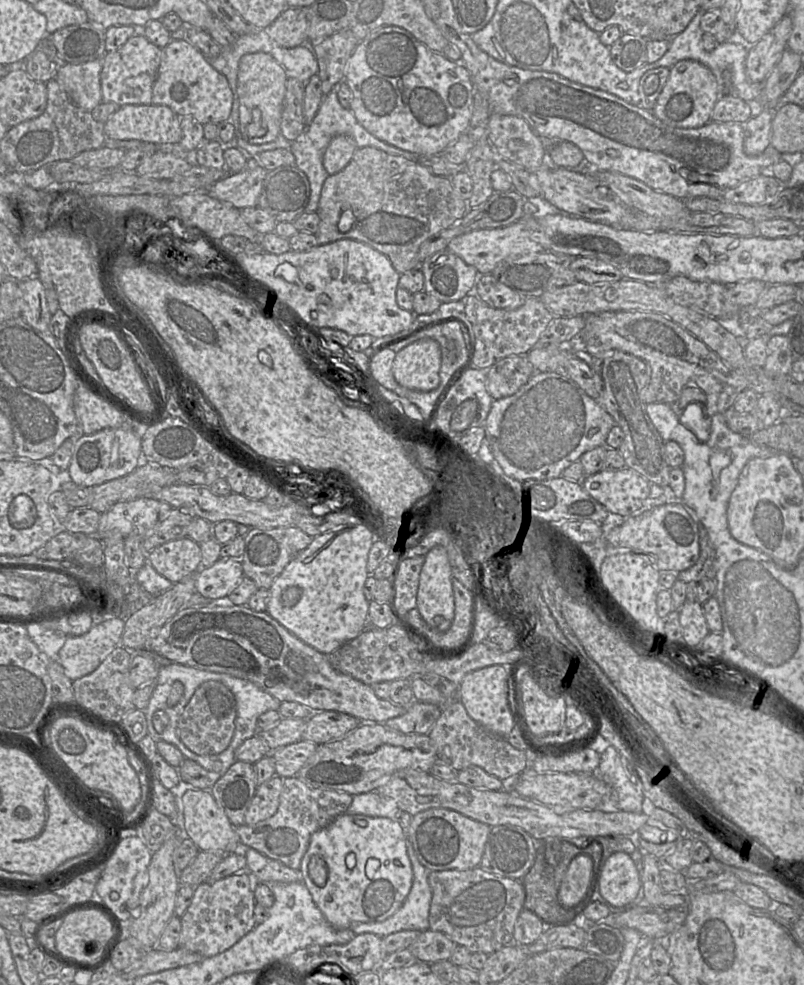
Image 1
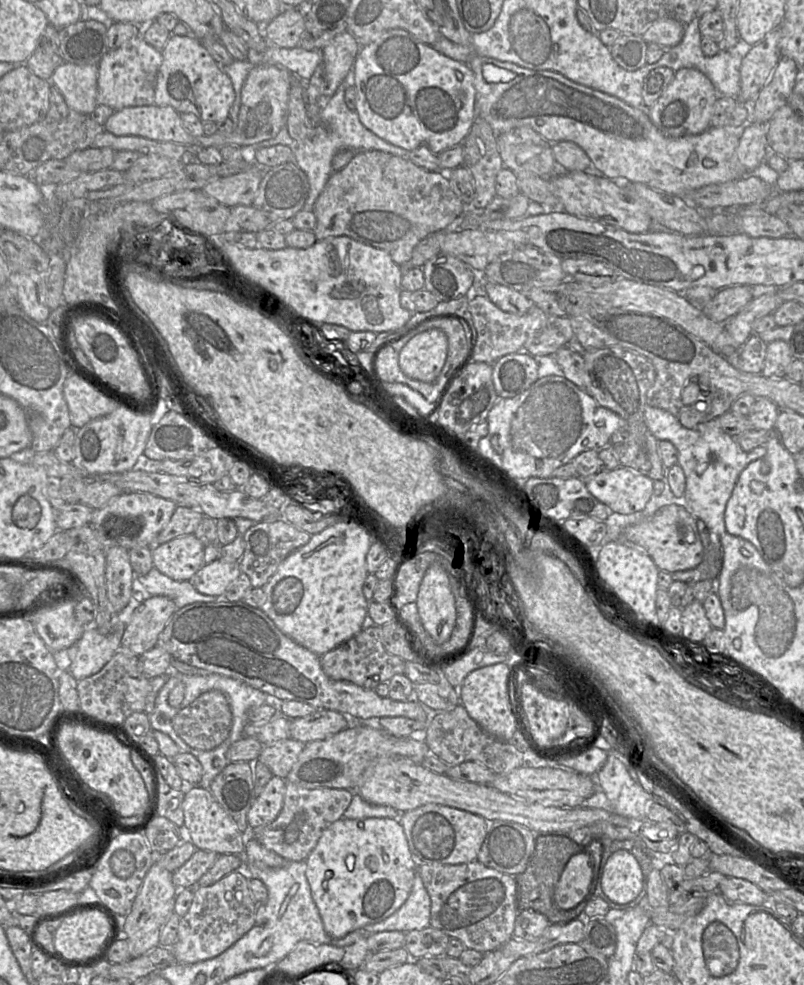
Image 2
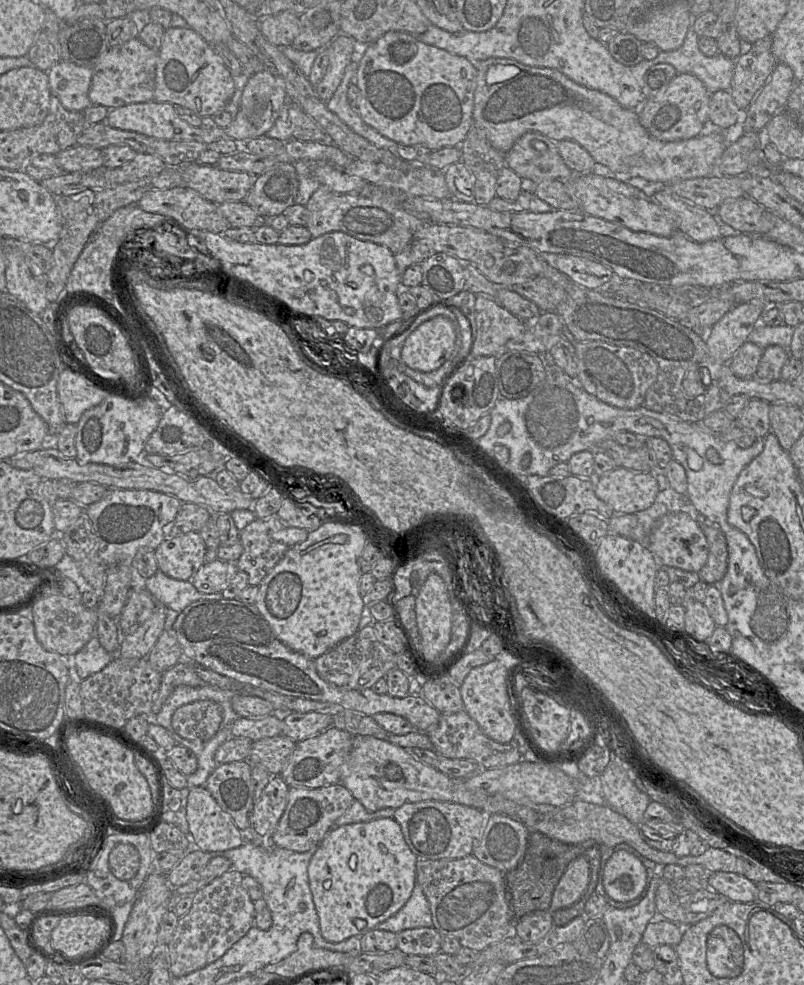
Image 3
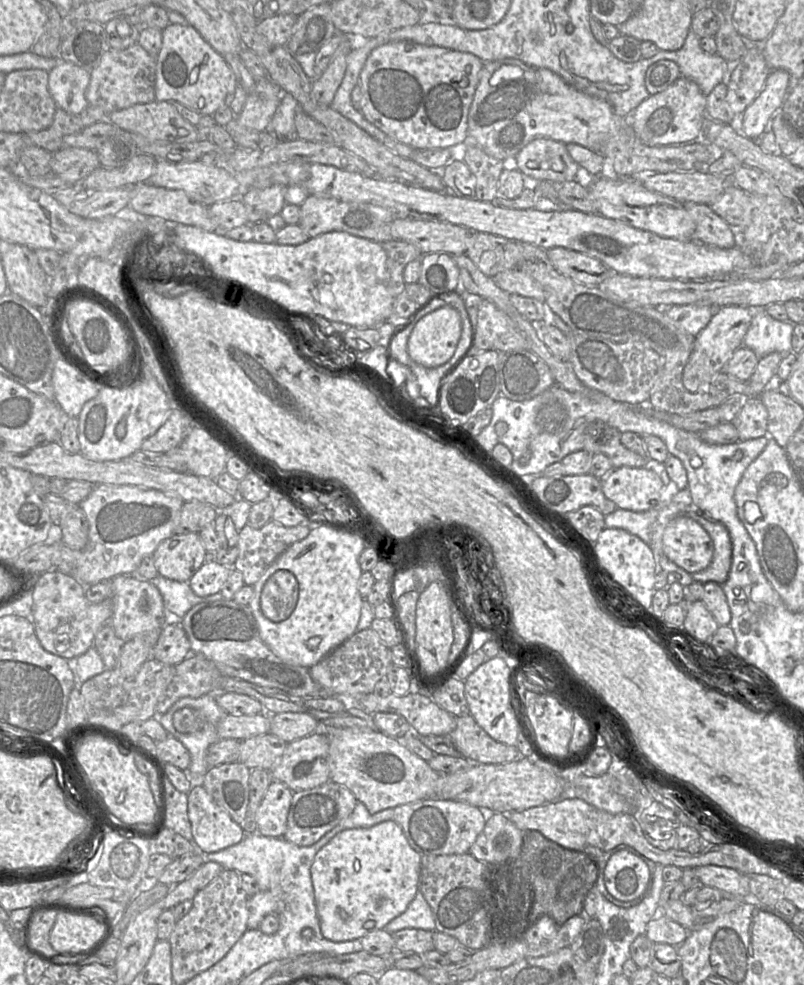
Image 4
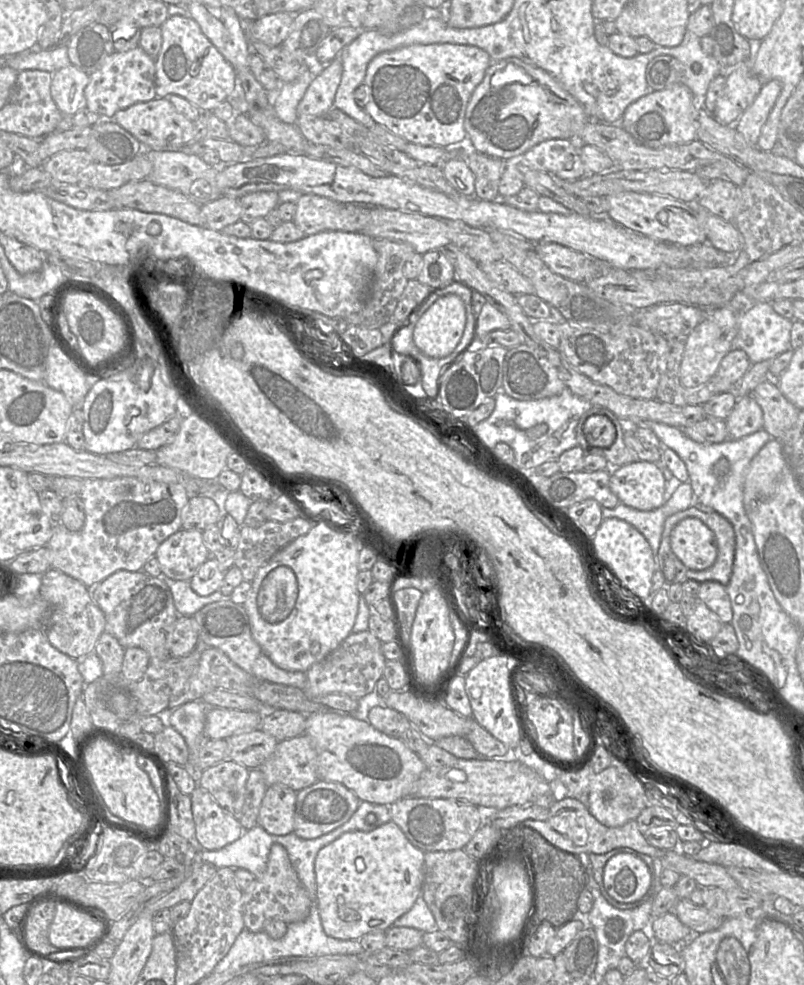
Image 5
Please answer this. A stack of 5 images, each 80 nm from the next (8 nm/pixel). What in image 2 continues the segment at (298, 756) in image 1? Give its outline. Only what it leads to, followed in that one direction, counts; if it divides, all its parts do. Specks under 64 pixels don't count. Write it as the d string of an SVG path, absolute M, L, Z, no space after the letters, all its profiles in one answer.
M288 738L264 745L258 759L271 770L273 776L286 779L304 747L305 743Z

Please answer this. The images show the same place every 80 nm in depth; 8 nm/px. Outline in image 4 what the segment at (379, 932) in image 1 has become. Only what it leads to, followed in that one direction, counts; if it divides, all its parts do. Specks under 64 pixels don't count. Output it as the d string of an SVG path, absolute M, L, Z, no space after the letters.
M420 890L417 891L406 910L386 924L383 929L389 934L393 934L405 928L435 931L431 908Z

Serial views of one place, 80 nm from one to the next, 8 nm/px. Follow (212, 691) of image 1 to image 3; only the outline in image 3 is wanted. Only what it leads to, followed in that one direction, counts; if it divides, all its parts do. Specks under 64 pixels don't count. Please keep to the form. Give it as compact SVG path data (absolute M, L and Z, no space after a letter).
M200 700L185 704L173 713L173 730L182 738L193 742L206 742L219 730L223 720L220 704Z

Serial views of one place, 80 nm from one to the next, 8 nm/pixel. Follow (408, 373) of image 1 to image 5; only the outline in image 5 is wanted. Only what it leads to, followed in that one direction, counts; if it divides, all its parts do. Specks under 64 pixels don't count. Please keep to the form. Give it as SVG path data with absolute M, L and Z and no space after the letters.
M456 294L439 297L419 318L413 331L415 346L427 357L449 356L459 344L466 325L466 311Z

